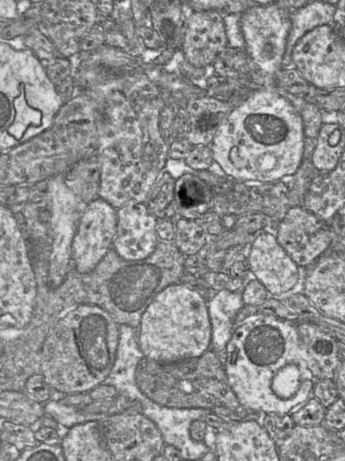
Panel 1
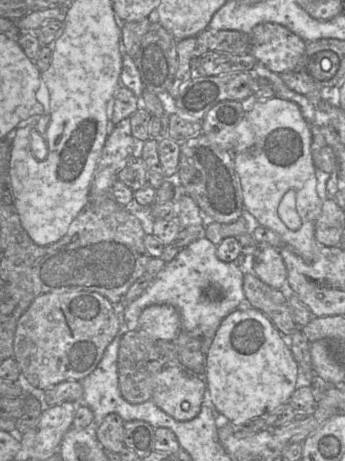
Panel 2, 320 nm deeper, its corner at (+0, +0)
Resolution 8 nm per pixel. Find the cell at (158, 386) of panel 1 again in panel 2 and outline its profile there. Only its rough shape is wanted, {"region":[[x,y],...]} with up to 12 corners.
{"region":[[139,328],[123,335],[119,388],[152,400],[157,376],[179,365],[174,343]]}

